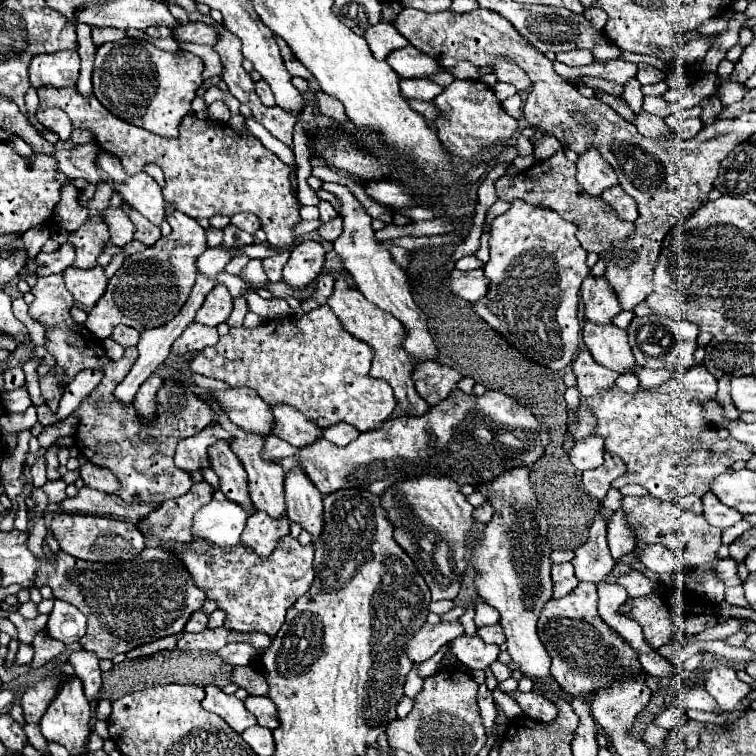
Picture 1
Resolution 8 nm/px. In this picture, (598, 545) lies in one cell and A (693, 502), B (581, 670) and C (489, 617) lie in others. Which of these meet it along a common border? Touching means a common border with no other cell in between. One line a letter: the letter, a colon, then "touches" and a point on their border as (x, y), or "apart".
A: apart
B: touches (587, 581)
C: apart

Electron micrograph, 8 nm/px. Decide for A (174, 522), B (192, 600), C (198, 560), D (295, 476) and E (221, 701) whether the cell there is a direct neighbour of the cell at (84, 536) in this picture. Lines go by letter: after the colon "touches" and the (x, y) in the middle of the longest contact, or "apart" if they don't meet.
A: touches (141, 533)
B: touches (100, 562)
C: apart
D: apart
E: apart

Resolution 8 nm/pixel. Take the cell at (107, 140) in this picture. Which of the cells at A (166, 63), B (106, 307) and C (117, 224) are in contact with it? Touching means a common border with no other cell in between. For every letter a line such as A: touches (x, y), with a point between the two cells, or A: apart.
A: touches (138, 125)
B: touches (187, 214)
C: apart

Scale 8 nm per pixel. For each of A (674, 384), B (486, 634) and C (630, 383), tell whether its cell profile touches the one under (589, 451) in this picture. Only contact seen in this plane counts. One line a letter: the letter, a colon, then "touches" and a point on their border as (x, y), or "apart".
A: touches (603, 441)
B: apart
C: apart

